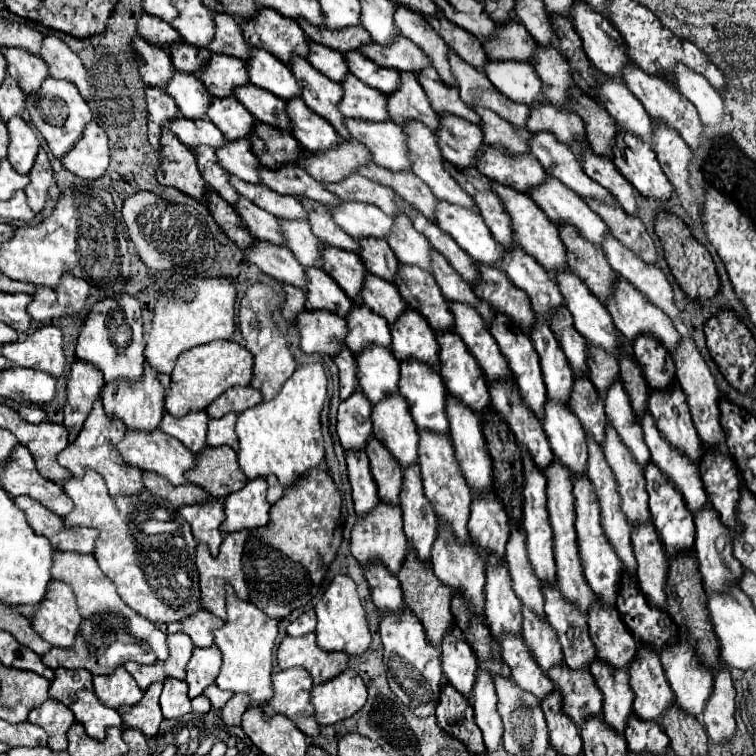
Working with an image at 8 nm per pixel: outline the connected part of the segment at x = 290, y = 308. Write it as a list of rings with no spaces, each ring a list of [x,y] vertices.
[[[280,283],[282,285],[282,291],[284,291],[284,297],[286,297],[286,305],[282,307],[282,315],[286,321],[294,323],[296,321],[296,315],[304,309],[304,303],[306,303],[306,293],[294,285],[288,285],[288,283]]]

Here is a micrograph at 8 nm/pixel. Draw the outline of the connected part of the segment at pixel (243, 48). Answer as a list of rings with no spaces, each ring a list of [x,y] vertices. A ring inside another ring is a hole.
[[[214,13],[214,25],[216,25],[216,31],[208,49],[212,53],[224,53],[238,59],[248,59],[250,45],[246,43],[240,31],[240,23],[236,23],[236,17]]]

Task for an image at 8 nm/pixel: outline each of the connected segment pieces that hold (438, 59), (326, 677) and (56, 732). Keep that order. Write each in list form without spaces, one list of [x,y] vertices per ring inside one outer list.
[[[396,5],[398,9],[394,11],[394,21],[398,31],[408,37],[410,41],[414,41],[430,59],[432,67],[438,71],[438,75],[442,77],[444,83],[448,85],[456,85],[456,79],[450,71],[450,63],[448,63],[448,47],[442,41],[442,37],[430,27],[430,23],[426,23],[426,19],[414,11],[410,11],[404,5]]]
[[[308,633],[304,637],[284,637],[278,647],[278,665],[280,669],[304,667],[314,685],[322,685],[334,679],[348,667],[346,653],[328,653],[316,645],[316,635]]]
[[[48,699],[38,709],[30,711],[28,715],[30,723],[40,725],[48,733],[48,747],[52,751],[66,751],[66,731],[74,723],[74,715],[70,709],[62,707],[62,703]]]

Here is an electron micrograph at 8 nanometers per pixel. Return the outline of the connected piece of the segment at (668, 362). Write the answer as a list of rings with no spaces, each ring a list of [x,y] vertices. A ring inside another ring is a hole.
[[[638,335],[632,343],[634,357],[652,389],[668,389],[674,383],[674,361],[662,343],[652,335]]]

